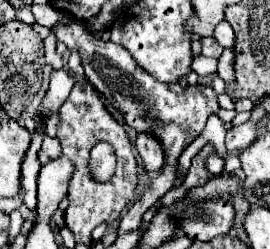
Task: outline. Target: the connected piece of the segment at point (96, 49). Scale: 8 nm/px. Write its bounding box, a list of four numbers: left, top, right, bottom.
[53,20,219,232]

